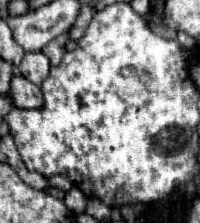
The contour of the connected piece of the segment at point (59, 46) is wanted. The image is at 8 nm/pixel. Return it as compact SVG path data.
M63 33L63 35L59 35L57 39L53 39L53 41L49 41L41 51L43 51L43 55L47 55L49 57L49 61L51 61L51 65L59 65L61 63L61 59L63 59L63 55L65 55L65 43L67 43L67 33Z

